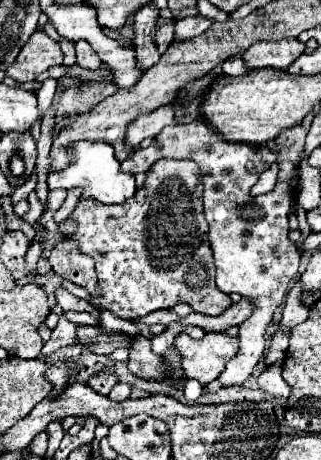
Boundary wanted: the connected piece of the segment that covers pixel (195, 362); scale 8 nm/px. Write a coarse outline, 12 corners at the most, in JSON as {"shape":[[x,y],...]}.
{"shape":[[182,332],[174,346],[186,378],[216,380],[238,354],[238,338],[208,332],[194,340]]}

